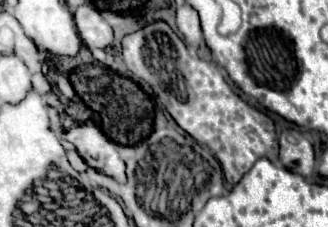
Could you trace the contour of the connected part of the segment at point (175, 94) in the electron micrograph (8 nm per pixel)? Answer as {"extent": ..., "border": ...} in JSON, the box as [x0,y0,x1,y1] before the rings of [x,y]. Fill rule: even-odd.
{"extent":[122,22,278,184],"border":[[[154,22],[150,26],[146,26],[144,30],[124,36],[124,40],[122,40],[124,62],[130,68],[130,72],[134,72],[136,76],[140,76],[142,80],[146,80],[152,86],[154,94],[160,98],[160,102],[166,106],[166,110],[178,122],[178,126],[182,130],[186,130],[196,142],[206,144],[214,152],[214,156],[222,164],[224,178],[228,184],[238,184],[242,180],[242,176],[260,158],[268,158],[270,162],[276,164],[278,162],[278,140],[276,140],[276,132],[274,132],[274,122],[264,112],[252,108],[242,98],[238,98],[232,92],[232,88],[228,86],[228,82],[224,80],[224,76],[218,72],[220,68],[214,62],[208,64],[200,58],[194,58],[188,54],[186,48],[162,48],[166,42],[174,42],[174,40],[178,40],[178,36],[170,30],[170,26],[166,22]]]}

